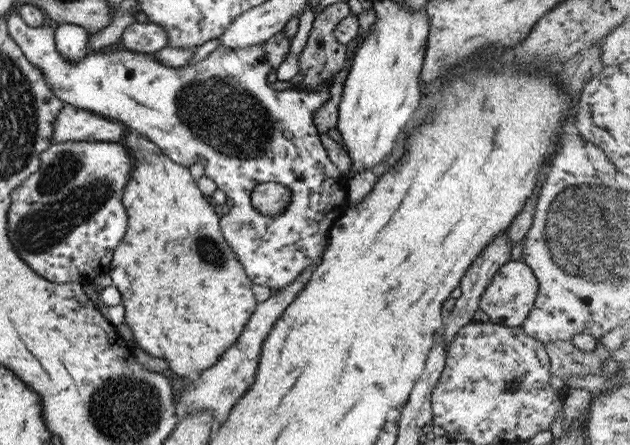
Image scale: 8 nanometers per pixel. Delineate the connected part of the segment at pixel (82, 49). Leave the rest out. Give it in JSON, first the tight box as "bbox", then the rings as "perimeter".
{"bbox":[54,24,88,62],"perimeter":[[[60,24],[54,31],[56,51],[67,61],[75,62],[88,53],[88,34],[80,26]]]}

